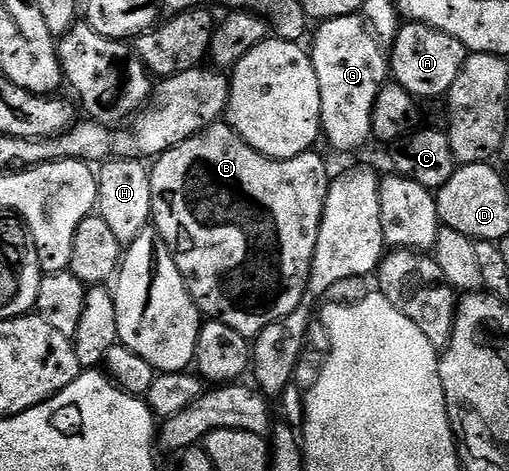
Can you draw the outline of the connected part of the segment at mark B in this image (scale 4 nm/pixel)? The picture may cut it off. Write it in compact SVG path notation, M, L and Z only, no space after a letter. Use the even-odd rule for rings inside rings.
M229 123L209 124L202 132L192 138L180 142L174 148L163 152L153 161L150 168L150 185L152 186L152 217L153 227L157 228L164 242L174 256L176 266L188 286L190 296L203 317L224 322L224 326L232 326L232 330L240 330L247 338L253 338L264 330L264 326L272 326L284 314L292 314L300 306L301 298L306 294L306 283L309 271L312 270L313 256L316 254L317 234L321 226L322 208L325 206L326 192L330 188L331 177L326 177L326 164L311 150L291 160L274 160L248 146L235 134Z

